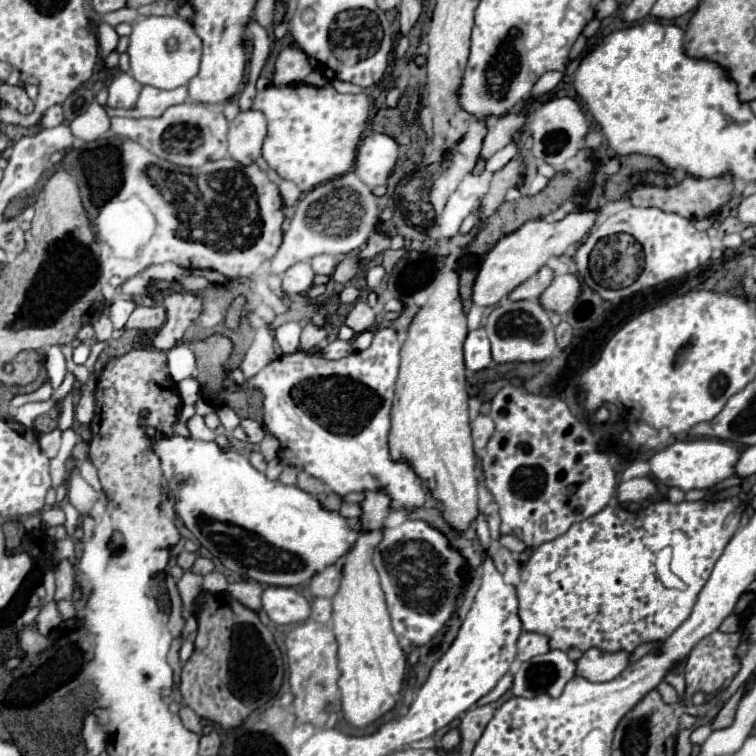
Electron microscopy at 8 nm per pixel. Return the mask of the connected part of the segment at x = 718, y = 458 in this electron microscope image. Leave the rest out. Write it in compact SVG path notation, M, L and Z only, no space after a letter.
M697 438L697 440L679 440L667 446L661 452L655 452L647 462L651 466L651 476L669 488L679 488L683 492L699 488L707 490L717 482L733 474L733 466L739 458L739 452L727 441Z

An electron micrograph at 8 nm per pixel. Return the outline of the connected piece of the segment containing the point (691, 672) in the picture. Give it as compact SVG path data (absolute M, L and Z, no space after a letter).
M713 632L703 638L689 654L685 666L687 680L687 700L691 702L691 694L695 692L715 692L725 678L733 678L739 670L739 660L735 658L735 650L739 644L739 632L721 634Z

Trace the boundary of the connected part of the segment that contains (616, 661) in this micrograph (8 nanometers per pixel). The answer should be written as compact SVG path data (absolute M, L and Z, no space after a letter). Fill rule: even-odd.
M589 648L577 660L577 674L589 682L609 682L617 678L629 666L629 652L603 652L599 648Z

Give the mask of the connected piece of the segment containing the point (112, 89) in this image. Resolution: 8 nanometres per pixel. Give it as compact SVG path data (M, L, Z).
M121 72L111 80L111 84L107 88L109 90L107 104L111 108L131 108L137 102L141 88L143 86L139 82L135 82L135 78L131 78L131 74Z

